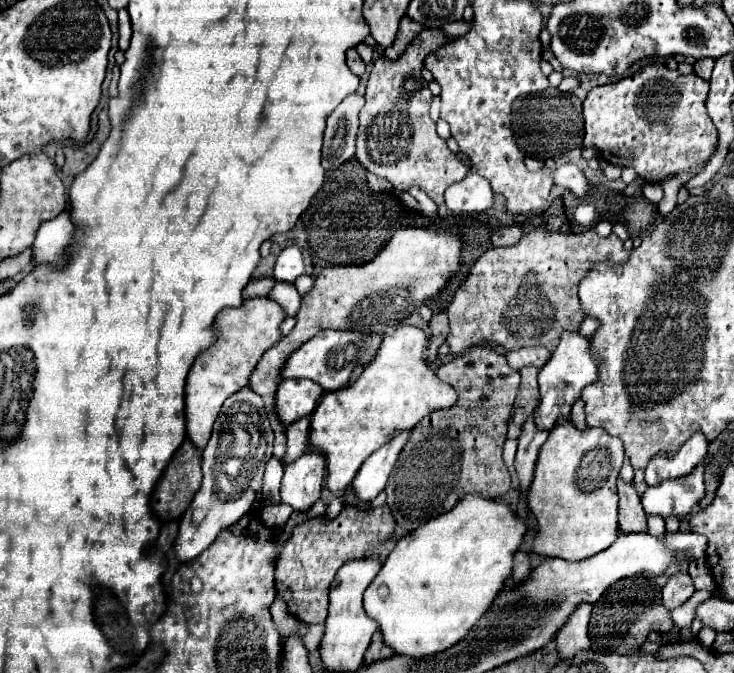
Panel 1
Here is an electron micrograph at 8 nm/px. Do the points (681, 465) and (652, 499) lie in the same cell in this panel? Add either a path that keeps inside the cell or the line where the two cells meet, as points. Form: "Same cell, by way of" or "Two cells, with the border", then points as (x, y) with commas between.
Two cells, with the border (649, 486), (658, 486), (666, 481), (680, 480), (682, 477), (687, 477), (690, 473), (694, 472), (696, 467), (700, 466), (700, 463), (708, 459)

